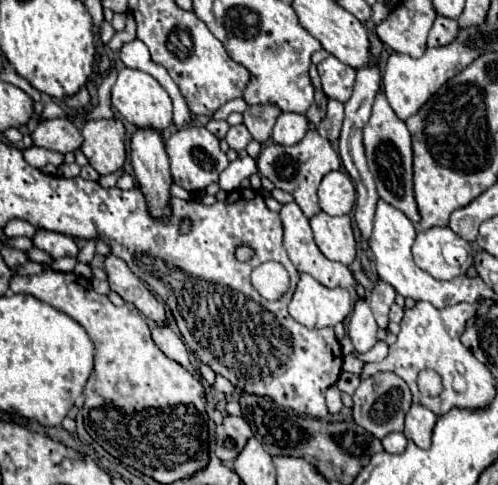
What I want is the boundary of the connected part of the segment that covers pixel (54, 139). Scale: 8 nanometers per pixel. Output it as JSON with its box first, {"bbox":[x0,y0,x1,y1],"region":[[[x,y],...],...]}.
{"bbox":[30,120,82,154],"region":[[[44,120],[38,122],[36,130],[30,134],[32,144],[38,148],[48,148],[60,154],[74,152],[82,146],[82,134],[70,120]]]}

